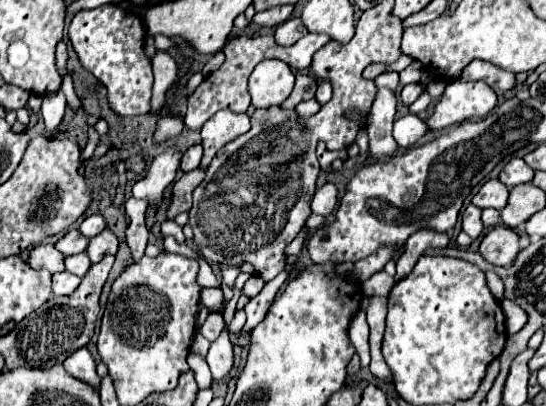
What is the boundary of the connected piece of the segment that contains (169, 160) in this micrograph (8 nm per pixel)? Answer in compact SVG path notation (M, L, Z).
M170 147L158 157L154 157L148 173L144 179L134 183L132 195L138 199L148 199L152 205L158 205L162 201L164 189L174 181L178 165L180 165L180 149Z

